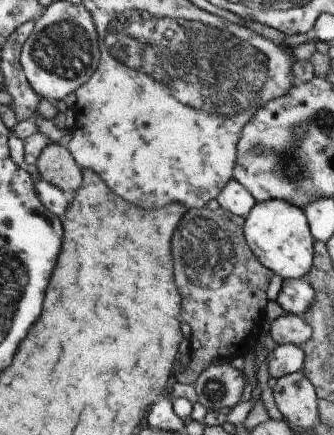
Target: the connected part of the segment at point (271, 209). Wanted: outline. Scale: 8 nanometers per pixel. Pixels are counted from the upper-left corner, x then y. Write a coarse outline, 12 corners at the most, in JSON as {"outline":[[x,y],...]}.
{"outline":[[256,202],[242,235],[281,279],[305,278],[314,240],[301,208]]}

